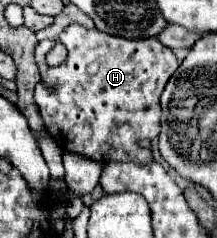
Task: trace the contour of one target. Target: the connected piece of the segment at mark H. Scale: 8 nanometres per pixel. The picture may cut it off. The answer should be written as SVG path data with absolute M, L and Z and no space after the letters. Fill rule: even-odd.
M83 25L65 27L59 41L67 47L67 59L57 67L45 63L47 51L55 45L53 41L39 41L35 47L41 81L33 97L49 135L63 151L79 153L99 163L149 163L151 149L145 153L139 141L155 139L161 131L159 97L179 67L173 51L155 37L125 39L99 29L85 29Z

